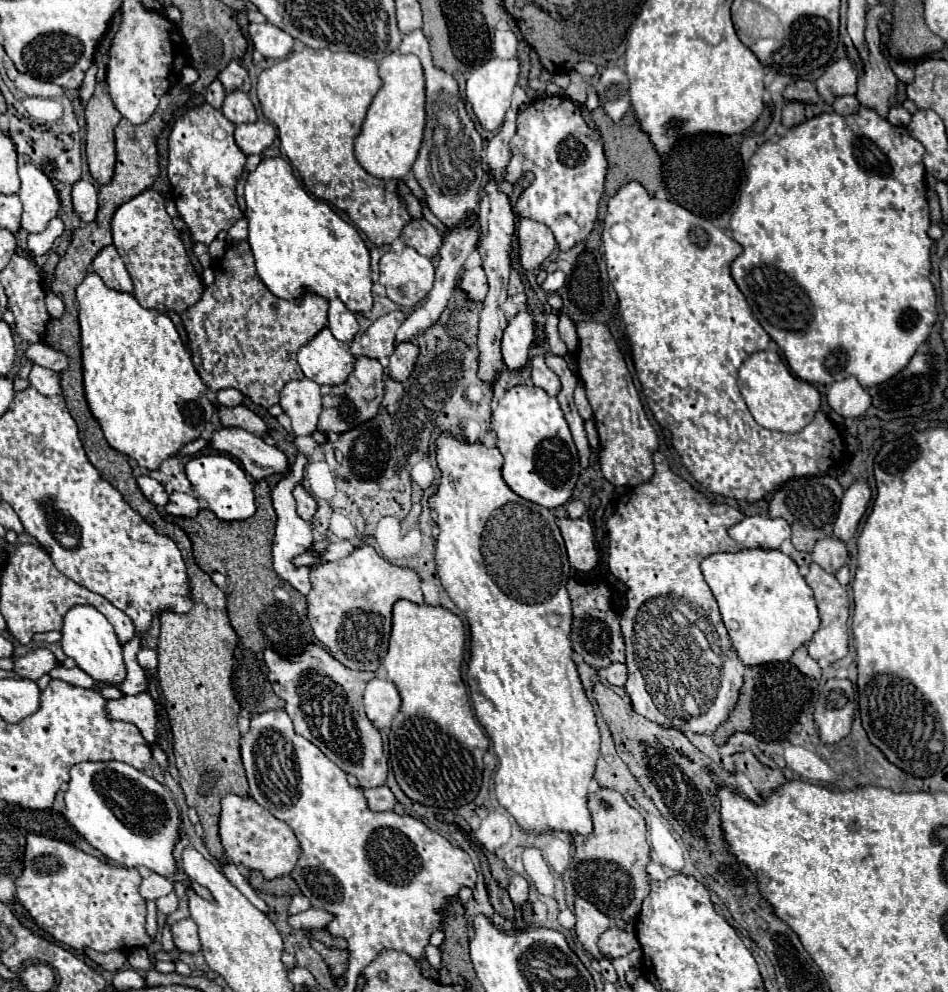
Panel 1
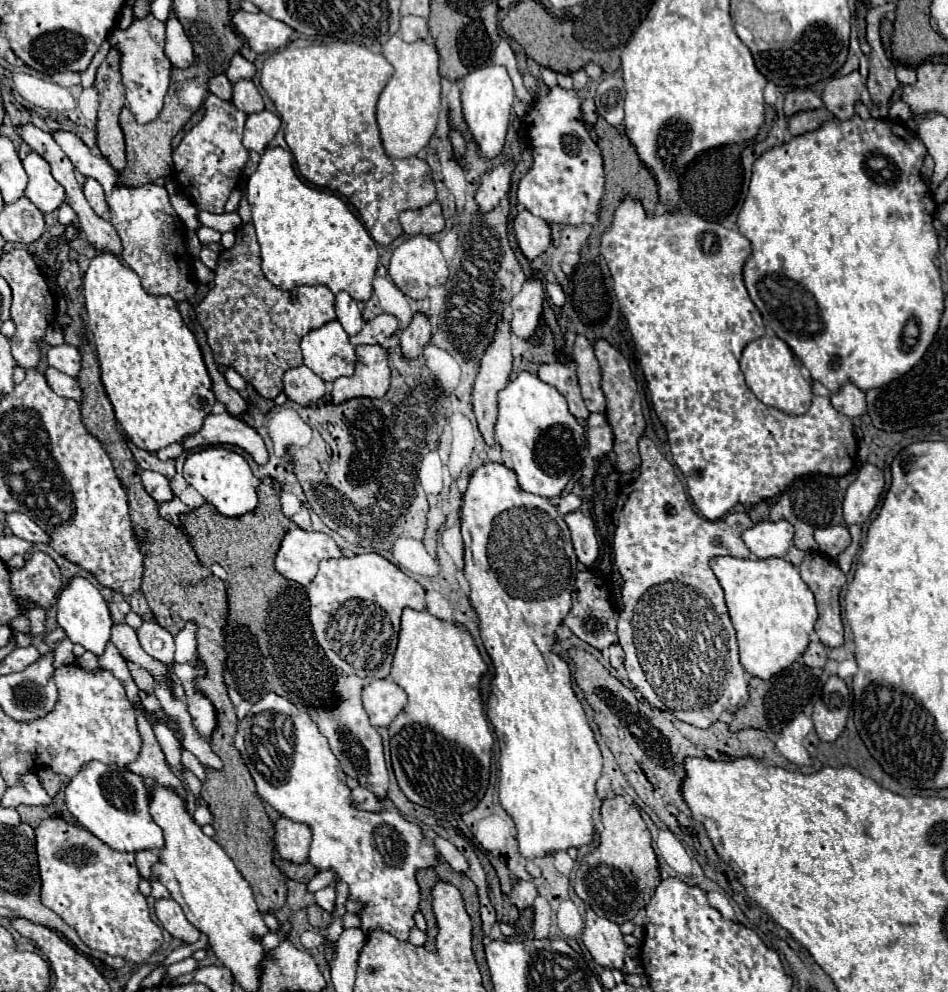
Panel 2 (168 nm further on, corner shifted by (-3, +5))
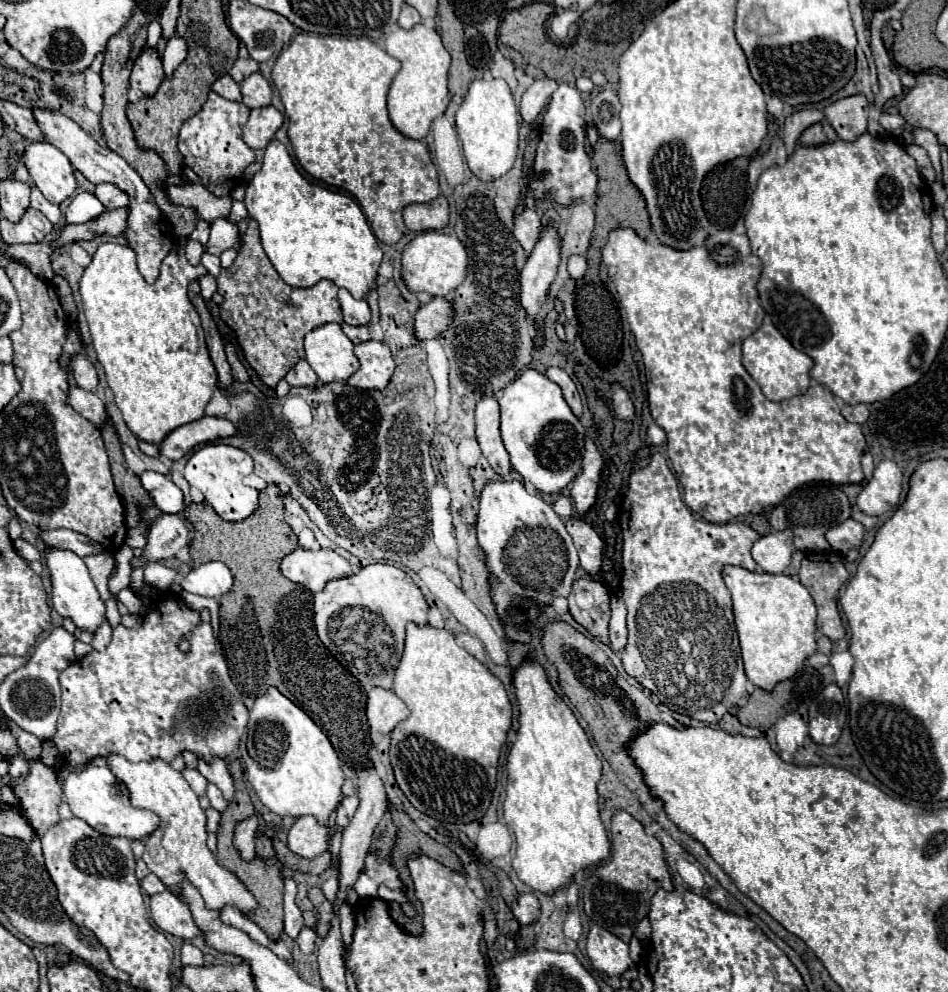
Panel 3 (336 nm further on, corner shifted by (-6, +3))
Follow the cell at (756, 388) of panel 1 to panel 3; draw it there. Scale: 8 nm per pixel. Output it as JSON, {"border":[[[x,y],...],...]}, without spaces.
{"border":[[[764,323],[754,335],[750,335],[742,343],[742,365],[752,375],[752,379],[760,385],[762,393],[770,401],[784,401],[796,395],[802,395],[810,387],[810,369],[814,361],[792,347],[788,339],[780,335],[780,331],[772,323]]]}

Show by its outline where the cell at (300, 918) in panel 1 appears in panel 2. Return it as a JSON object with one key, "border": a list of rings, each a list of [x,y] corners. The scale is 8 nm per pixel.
{"border":[[[323,887],[315,893],[315,899],[317,899],[317,905],[323,907],[325,911],[333,911],[333,901],[335,901],[335,887]]]}

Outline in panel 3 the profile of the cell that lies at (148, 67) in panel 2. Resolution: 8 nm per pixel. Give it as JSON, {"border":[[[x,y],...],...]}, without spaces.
{"border":[[[144,47],[142,55],[134,61],[130,87],[140,89],[148,97],[148,95],[156,95],[162,81],[164,81],[162,55],[158,53],[156,47]]]}

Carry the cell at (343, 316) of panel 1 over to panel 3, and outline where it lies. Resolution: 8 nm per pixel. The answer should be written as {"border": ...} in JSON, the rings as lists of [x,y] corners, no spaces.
{"border":[[[340,289],[338,299],[340,299],[344,323],[348,323],[348,325],[368,325],[370,307],[364,299],[354,299],[346,289]]]}

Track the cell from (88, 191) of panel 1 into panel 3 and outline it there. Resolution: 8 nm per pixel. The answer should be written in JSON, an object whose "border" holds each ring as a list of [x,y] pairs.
{"border":[[[112,183],[96,185],[94,195],[100,199],[100,203],[104,203],[106,209],[120,209],[120,207],[128,205],[128,195],[124,191],[120,191],[118,187],[114,187]]]}

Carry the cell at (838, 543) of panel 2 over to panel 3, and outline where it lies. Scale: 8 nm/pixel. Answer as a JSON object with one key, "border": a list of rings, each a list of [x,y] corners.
{"border":[[[848,519],[844,521],[842,525],[838,527],[832,527],[828,533],[826,533],[826,541],[830,543],[832,551],[836,551],[838,555],[846,555],[850,549],[858,547],[860,545],[860,539],[864,535],[864,527],[854,521],[854,519]]]}

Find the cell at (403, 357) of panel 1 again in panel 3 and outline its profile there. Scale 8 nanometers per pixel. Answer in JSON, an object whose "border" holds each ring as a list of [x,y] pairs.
{"border":[[[434,297],[430,303],[420,307],[414,317],[414,335],[420,341],[434,339],[442,331],[448,329],[452,321],[452,307],[450,301],[444,297]]]}

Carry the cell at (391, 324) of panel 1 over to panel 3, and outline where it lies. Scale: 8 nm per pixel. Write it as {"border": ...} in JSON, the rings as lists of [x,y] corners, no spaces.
{"border":[[[342,323],[342,331],[346,333],[346,337],[348,337],[354,345],[364,343],[364,341],[368,341],[368,339],[370,339],[370,331],[368,331],[368,327],[366,327],[366,325],[364,325],[364,327],[352,327],[352,325]]]}

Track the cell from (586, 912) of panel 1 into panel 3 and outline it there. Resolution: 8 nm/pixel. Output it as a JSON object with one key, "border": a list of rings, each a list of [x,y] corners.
{"border":[[[592,923],[588,933],[588,945],[586,953],[594,965],[594,969],[606,973],[606,975],[622,975],[626,969],[634,965],[634,961],[628,955],[628,945],[620,941],[610,931],[604,931],[604,927]]]}

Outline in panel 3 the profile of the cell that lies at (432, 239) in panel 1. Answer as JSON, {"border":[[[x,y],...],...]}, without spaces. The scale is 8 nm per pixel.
{"border":[[[438,195],[430,203],[412,203],[404,209],[404,223],[410,231],[440,231],[448,225],[448,201]]]}

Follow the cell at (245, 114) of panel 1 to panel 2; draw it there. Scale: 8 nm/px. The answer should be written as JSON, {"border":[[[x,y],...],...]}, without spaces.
{"border":[[[243,79],[243,81],[233,85],[233,99],[231,99],[231,103],[237,109],[245,111],[247,115],[263,111],[263,97],[261,97],[259,89],[255,87],[255,83],[247,81],[247,79]]]}

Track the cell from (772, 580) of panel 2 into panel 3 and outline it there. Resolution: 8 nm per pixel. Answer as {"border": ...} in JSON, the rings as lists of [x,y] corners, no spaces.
{"border":[[[726,565],[722,569],[726,587],[732,593],[734,623],[746,677],[756,687],[772,691],[778,681],[790,679],[816,651],[816,605],[808,589],[790,575],[768,575]]]}

